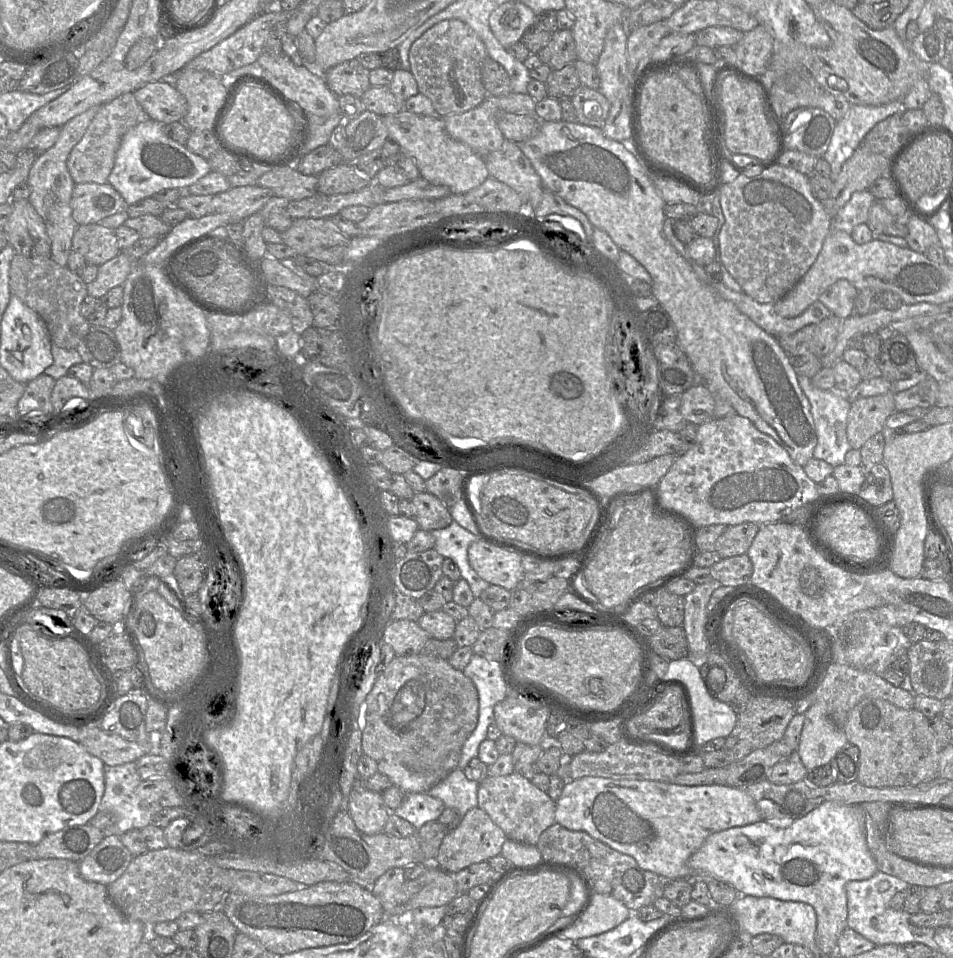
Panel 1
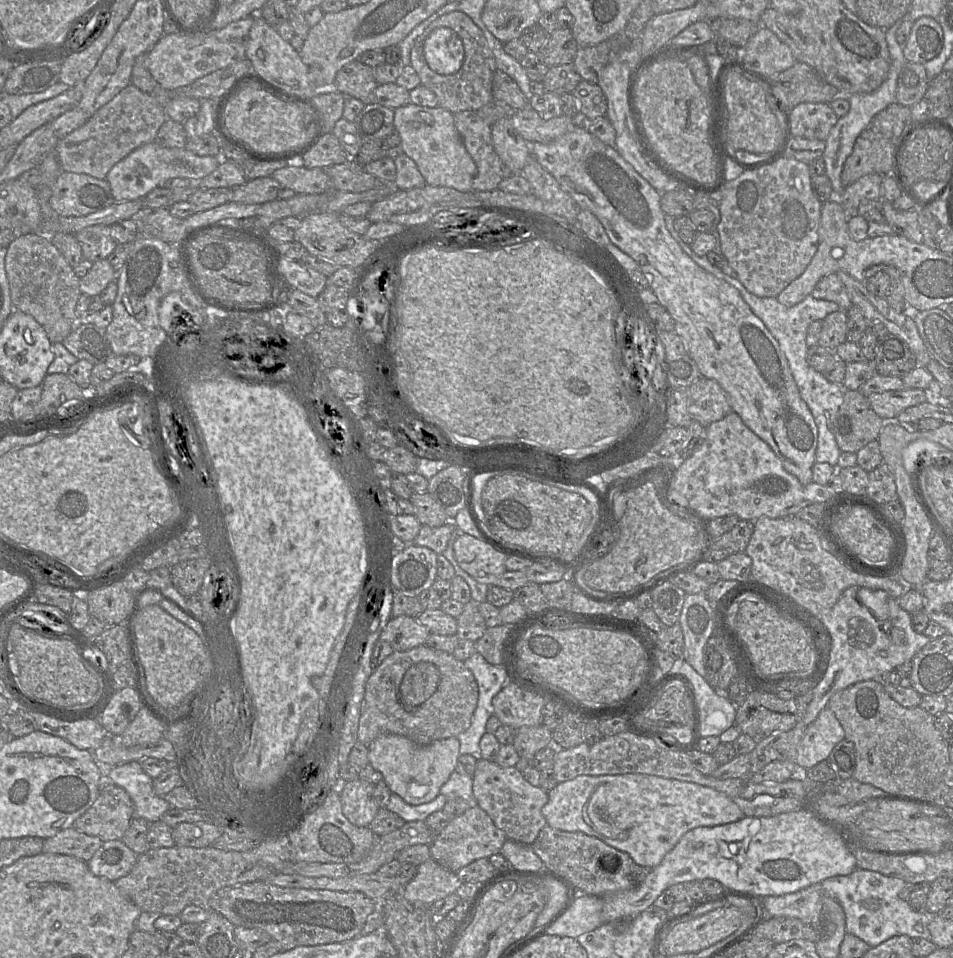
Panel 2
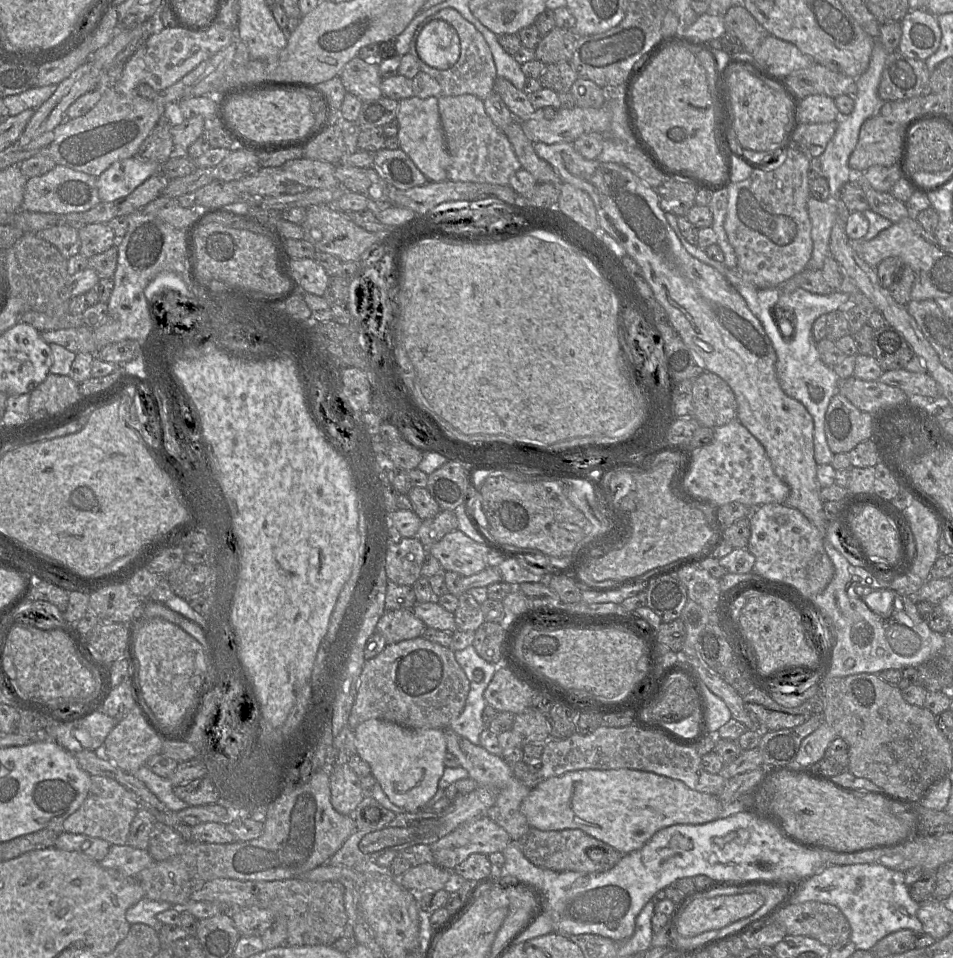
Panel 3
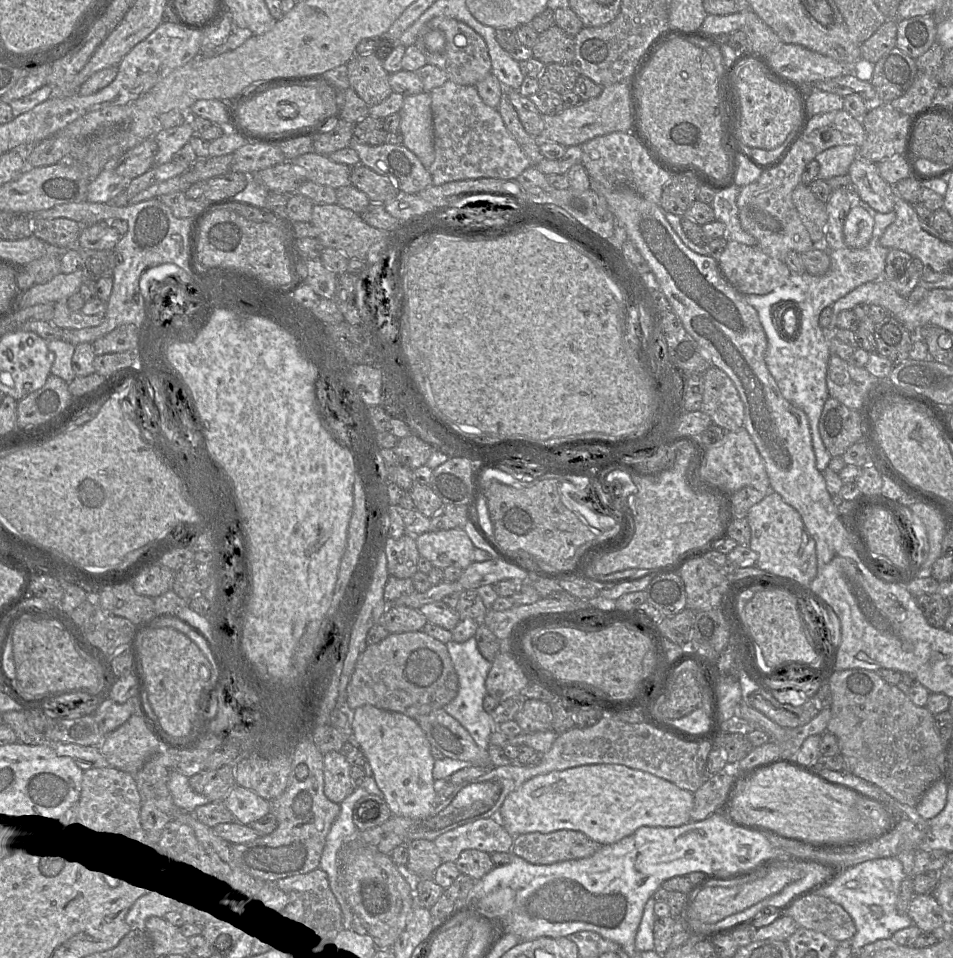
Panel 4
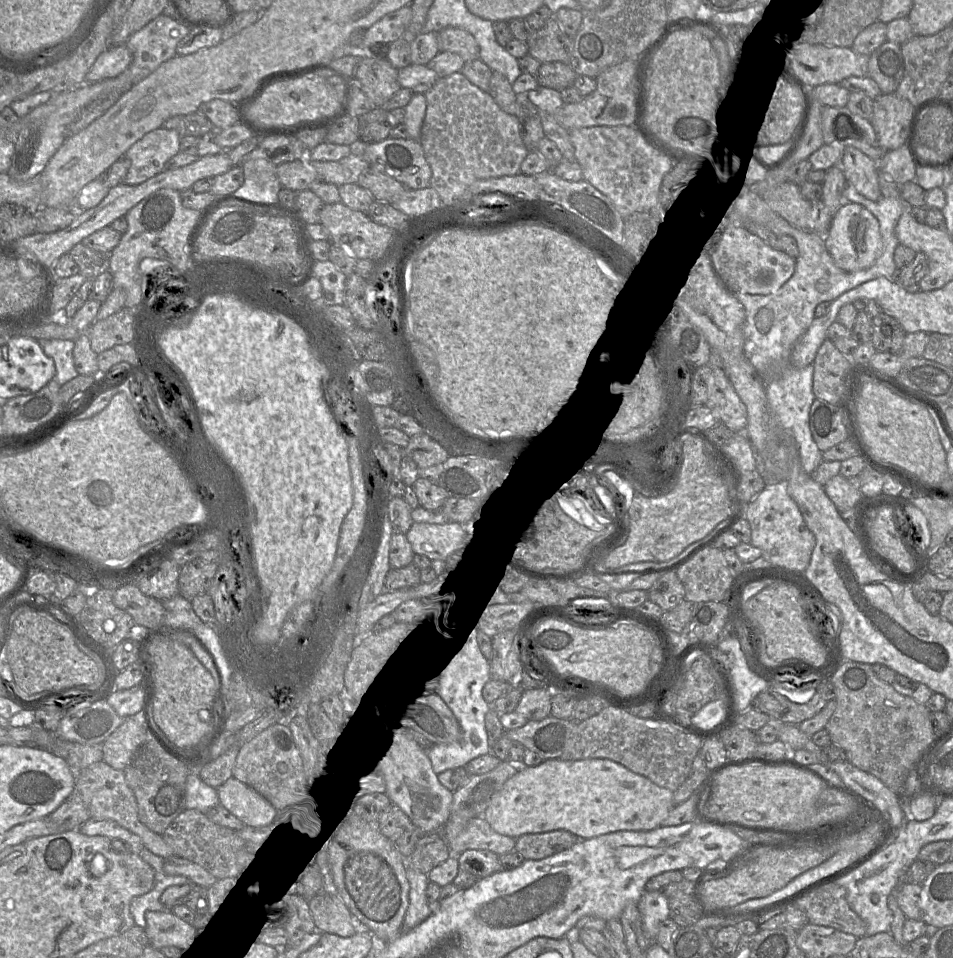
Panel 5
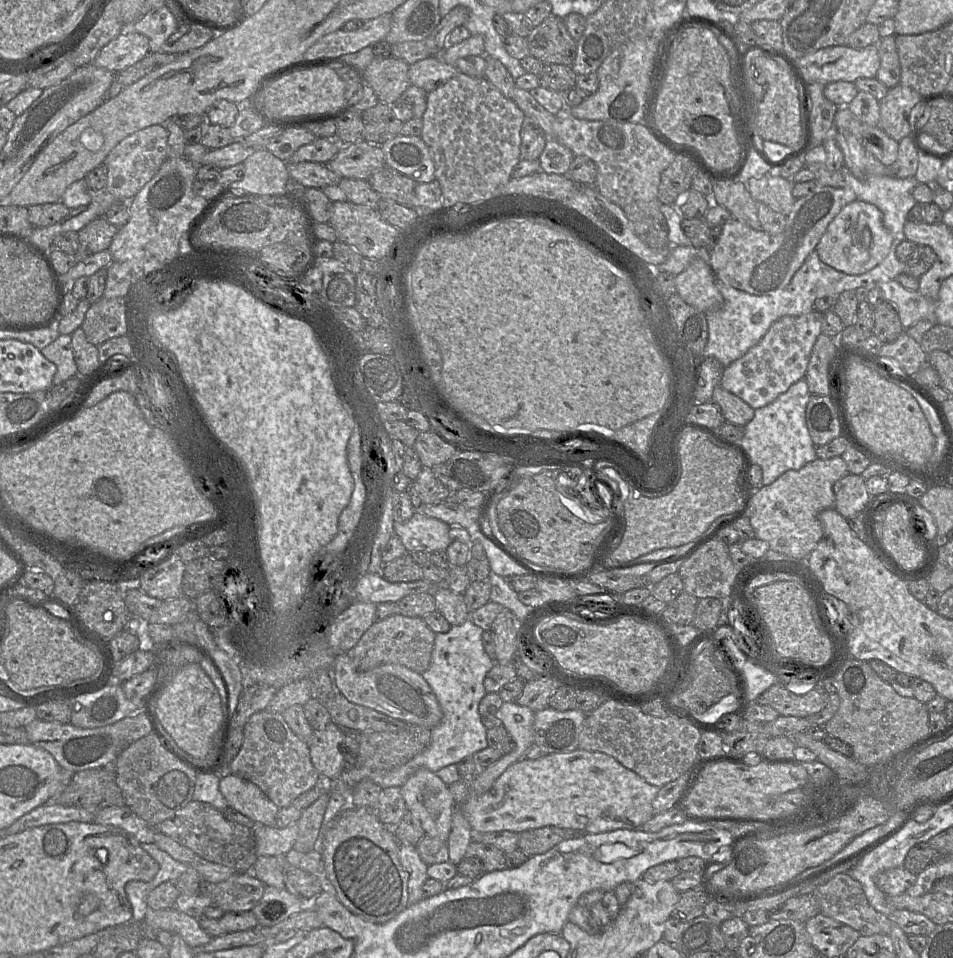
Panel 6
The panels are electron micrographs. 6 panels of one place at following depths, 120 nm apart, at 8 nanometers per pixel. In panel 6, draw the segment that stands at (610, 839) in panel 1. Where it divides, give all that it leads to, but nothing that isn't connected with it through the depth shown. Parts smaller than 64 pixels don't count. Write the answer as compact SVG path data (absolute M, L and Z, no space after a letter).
M576 749L556 752L531 760L523 758L510 765L486 792L469 796L469 785L461 779L448 785L456 807L459 806L469 821L474 834L497 831L521 833L544 826L557 826L571 834L597 834L618 829L641 829L654 816L653 800L660 787L653 786L612 756Z

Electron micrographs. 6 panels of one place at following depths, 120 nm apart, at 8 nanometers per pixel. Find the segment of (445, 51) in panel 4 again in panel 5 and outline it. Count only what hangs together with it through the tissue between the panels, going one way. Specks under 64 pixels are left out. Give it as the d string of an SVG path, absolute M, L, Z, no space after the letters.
M447 27L438 32L439 51L453 52L467 61L479 58L479 46L474 36L466 30Z

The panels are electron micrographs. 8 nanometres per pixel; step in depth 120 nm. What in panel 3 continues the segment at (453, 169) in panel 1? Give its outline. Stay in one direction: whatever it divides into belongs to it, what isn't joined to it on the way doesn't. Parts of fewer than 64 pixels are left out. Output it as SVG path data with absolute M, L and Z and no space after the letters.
M412 96L399 100L396 120L400 148L410 157L428 181L446 181L451 158L447 150L439 114L438 97L431 96L421 99Z

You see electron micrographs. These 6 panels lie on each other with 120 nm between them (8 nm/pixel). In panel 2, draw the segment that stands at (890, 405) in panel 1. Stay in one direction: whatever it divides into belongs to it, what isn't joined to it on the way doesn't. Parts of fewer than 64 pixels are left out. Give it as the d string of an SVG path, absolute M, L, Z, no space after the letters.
M845 390L843 403L834 419L834 437L842 452L858 452L873 440L877 440L885 421L871 408L866 396L859 390Z

